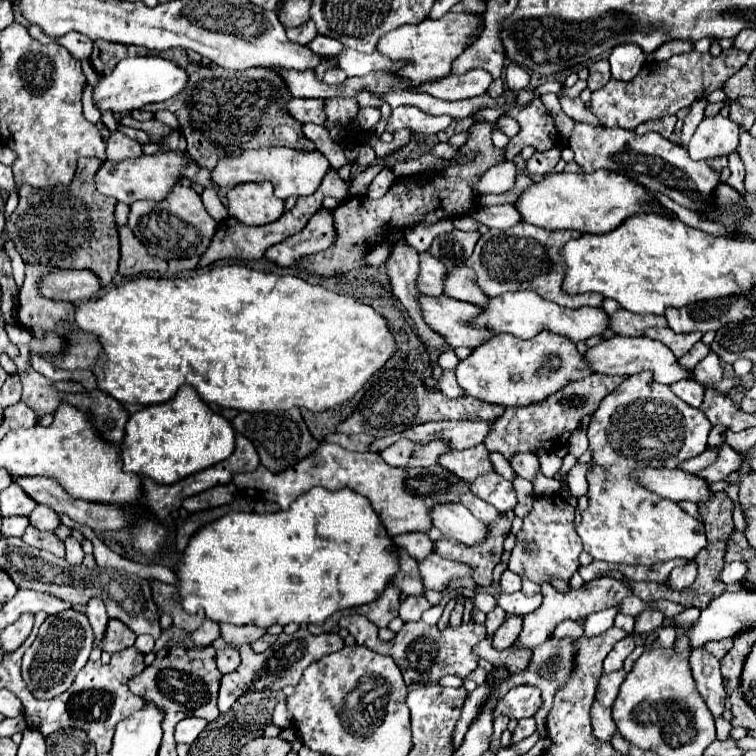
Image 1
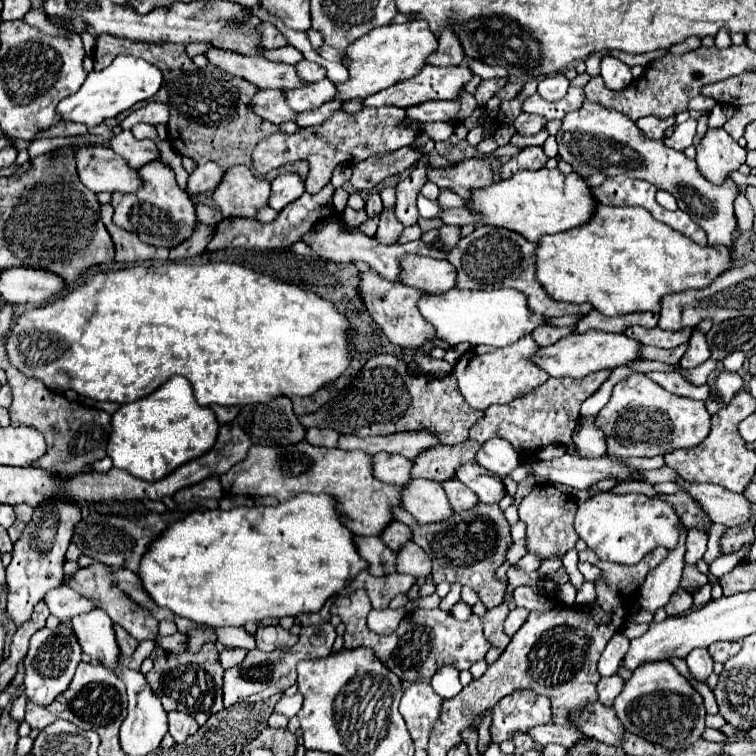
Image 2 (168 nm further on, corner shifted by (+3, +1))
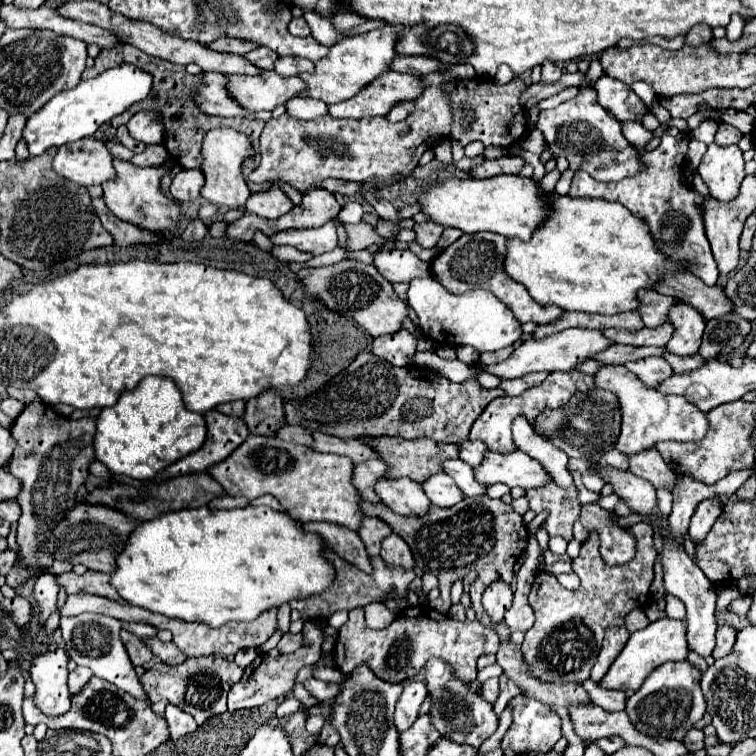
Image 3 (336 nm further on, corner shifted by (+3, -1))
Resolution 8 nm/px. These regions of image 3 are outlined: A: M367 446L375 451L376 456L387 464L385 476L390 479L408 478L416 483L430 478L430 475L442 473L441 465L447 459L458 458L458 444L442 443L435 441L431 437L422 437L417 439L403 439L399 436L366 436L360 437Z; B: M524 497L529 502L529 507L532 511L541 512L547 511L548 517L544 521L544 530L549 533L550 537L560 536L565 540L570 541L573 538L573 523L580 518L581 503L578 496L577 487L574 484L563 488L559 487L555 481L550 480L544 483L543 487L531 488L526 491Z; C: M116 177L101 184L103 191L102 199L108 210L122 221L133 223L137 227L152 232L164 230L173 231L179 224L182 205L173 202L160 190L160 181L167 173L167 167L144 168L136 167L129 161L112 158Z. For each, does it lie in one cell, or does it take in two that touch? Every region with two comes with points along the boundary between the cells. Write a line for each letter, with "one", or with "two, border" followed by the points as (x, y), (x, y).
A: one
B: one
C: one

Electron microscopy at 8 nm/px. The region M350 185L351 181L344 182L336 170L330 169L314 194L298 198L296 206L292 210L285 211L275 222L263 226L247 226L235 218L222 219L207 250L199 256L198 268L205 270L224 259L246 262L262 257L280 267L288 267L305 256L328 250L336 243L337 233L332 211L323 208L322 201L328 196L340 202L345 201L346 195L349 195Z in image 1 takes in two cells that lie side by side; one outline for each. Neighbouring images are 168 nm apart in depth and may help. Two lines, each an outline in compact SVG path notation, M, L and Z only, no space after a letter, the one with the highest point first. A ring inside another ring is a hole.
M330 169L314 194L298 198L295 204L296 206L294 206L292 210L285 211L282 217L278 218L275 222L263 224L263 226L247 226L246 224L241 224L241 222L235 218L226 217L222 219L221 222L218 223L216 233L214 233L214 237L212 237L212 241L210 241L207 250L199 256L198 268L205 270L209 268L209 266L216 264L217 261L224 259L235 259L243 262L262 259L266 250L271 248L271 246L281 244L287 238L302 233L310 217L321 210L324 198L329 196L334 197L340 202L345 201L346 195L349 195L350 185L351 181L344 182L336 170Z
M322 207L310 217L302 233L287 238L281 244L271 246L263 257L280 267L288 267L305 256L328 250L336 243L336 237L332 211Z

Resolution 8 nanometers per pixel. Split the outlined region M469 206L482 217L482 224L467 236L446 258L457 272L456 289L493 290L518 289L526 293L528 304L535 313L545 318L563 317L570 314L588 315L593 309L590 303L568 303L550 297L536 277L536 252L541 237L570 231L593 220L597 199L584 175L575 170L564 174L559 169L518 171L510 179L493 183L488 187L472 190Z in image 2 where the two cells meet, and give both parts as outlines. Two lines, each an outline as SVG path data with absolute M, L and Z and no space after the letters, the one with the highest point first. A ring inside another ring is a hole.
M559 169L518 171L510 179L493 183L488 187L472 190L469 206L482 217L482 224L503 227L523 235L528 241L538 242L541 237L570 231L593 220L597 199L584 175L575 170L564 174Z
M480 224L475 231L462 236L459 244L446 258L454 265L457 272L456 289L493 290L518 289L526 293L528 304L535 313L545 318L563 317L570 314L588 315L593 309L590 303L568 303L550 297L536 277L536 252L538 242L528 241L523 235L499 226Z

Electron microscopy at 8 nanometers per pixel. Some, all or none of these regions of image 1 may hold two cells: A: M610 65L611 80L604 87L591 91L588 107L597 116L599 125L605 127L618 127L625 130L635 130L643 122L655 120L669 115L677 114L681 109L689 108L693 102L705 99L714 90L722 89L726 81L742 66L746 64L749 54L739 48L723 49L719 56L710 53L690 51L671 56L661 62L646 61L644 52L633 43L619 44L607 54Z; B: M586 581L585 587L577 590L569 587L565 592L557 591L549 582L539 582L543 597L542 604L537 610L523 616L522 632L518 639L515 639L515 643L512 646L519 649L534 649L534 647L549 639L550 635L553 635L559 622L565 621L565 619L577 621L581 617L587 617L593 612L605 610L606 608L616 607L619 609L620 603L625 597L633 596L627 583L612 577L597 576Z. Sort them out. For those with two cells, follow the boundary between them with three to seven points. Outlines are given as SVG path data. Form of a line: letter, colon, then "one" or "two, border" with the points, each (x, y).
A: two, border (647, 61), (629, 81), (611, 79)
B: one

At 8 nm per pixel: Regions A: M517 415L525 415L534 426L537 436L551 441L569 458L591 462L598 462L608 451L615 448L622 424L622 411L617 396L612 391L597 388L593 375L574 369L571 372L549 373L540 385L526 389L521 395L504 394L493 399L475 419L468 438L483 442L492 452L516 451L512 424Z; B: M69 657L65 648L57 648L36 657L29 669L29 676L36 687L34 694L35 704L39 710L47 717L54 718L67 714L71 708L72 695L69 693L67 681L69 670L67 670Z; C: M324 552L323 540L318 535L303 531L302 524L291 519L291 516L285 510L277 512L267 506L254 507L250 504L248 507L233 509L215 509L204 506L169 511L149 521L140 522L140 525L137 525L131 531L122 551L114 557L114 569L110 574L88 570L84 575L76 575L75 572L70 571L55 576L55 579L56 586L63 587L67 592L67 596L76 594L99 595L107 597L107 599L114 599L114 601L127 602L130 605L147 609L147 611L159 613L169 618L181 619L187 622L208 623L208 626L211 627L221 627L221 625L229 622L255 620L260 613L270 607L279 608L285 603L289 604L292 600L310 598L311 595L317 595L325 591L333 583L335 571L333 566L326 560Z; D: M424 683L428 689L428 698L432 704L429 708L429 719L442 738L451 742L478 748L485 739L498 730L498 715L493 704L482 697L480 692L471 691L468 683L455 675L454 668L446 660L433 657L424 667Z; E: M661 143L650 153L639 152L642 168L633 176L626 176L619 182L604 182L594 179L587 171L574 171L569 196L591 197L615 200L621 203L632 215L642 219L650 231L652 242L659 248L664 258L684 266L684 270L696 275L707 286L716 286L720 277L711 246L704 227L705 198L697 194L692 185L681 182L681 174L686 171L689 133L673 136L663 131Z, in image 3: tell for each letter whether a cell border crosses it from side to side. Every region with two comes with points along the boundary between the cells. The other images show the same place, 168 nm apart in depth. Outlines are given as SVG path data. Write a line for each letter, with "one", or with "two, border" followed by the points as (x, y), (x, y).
A: two, border (596, 386), (586, 391), (577, 390), (561, 405), (547, 406), (534, 419), (534, 425)
B: one
C: two, border (110, 574), (109, 583), (124, 601)
D: one
E: one

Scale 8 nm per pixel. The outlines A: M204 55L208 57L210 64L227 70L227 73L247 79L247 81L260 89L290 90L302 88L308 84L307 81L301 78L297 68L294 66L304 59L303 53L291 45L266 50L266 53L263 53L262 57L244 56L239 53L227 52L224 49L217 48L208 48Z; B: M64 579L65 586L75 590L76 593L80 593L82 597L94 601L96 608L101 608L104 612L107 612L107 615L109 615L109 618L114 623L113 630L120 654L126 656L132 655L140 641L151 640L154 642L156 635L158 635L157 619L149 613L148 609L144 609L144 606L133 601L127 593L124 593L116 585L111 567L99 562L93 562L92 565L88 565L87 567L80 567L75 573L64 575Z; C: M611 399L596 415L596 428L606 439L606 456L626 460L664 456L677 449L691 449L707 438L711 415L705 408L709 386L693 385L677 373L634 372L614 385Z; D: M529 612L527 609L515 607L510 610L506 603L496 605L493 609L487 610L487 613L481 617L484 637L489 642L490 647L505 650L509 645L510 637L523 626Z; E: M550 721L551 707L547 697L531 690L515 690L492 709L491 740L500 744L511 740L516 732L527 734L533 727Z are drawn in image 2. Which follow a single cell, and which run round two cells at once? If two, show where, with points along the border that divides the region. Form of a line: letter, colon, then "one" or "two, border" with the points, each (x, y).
A: two, border (262, 57), (264, 56), (270, 60), (288, 63), (293, 66)
B: two, border (114, 624), (119, 624), (137, 642)
C: two, border (645, 374), (669, 392), (704, 401)
D: two, border (509, 609), (503, 621), (503, 631), (509, 637)
E: one

